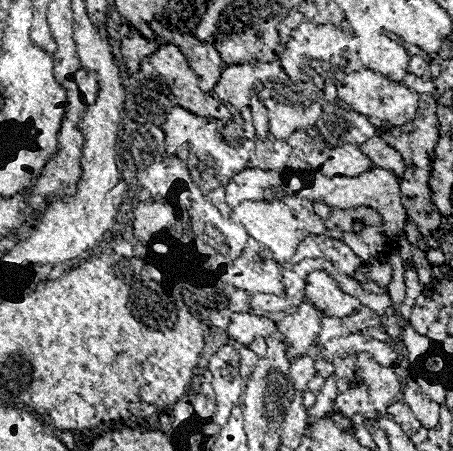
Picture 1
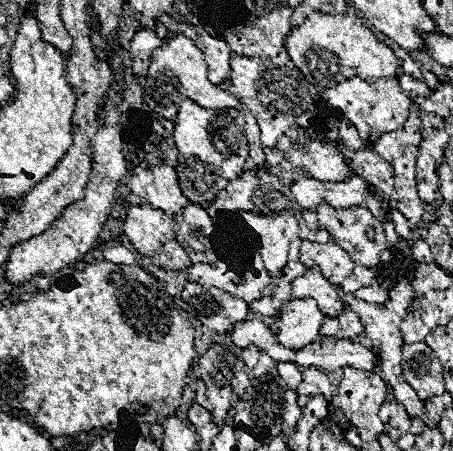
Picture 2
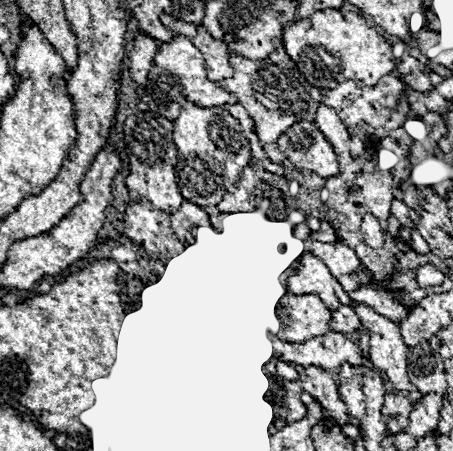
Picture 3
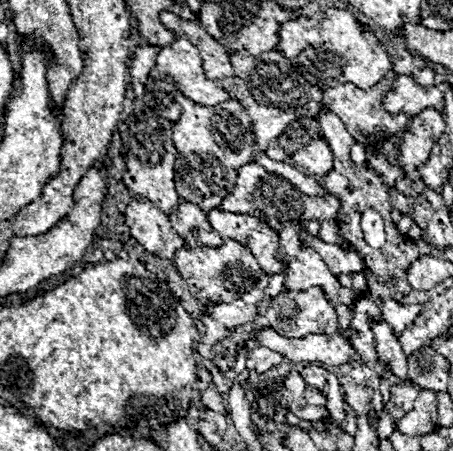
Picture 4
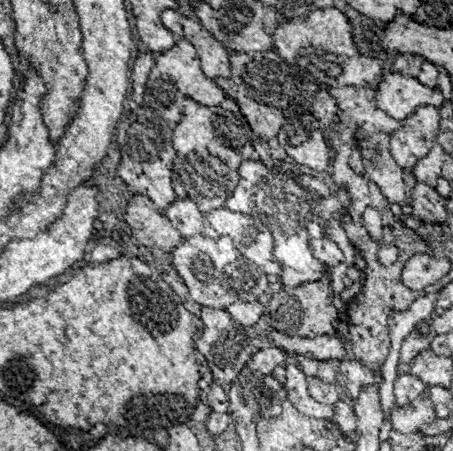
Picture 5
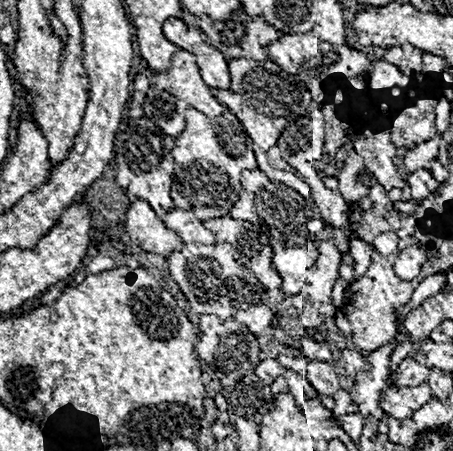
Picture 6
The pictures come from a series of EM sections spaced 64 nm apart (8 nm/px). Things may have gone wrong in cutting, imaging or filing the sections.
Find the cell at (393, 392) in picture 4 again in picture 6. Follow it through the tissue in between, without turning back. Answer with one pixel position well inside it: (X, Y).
(409, 375)

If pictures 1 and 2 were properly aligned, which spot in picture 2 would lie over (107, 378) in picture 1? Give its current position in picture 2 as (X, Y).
(97, 386)

